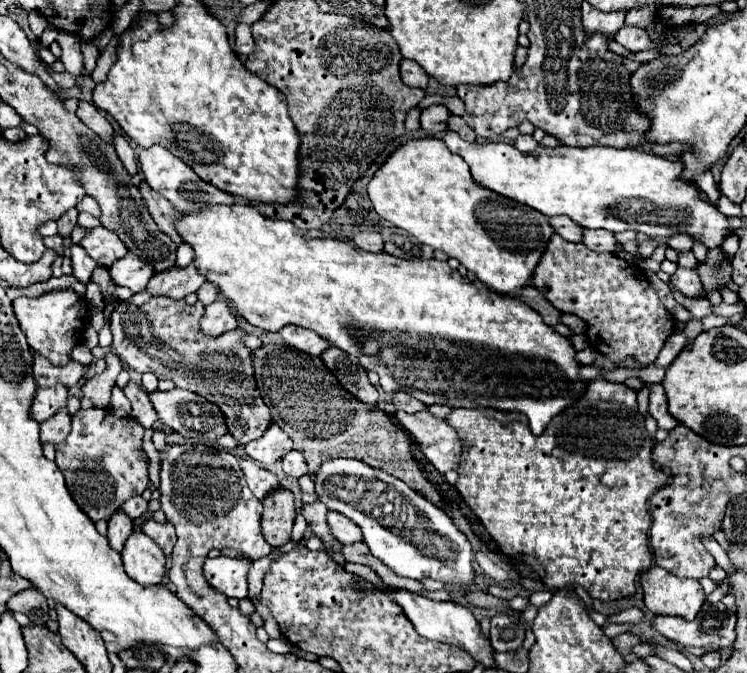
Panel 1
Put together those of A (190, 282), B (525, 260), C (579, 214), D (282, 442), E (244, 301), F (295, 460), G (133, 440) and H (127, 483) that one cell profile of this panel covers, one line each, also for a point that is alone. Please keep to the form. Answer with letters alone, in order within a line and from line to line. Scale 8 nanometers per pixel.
A
B
C
D
E
F
G H

